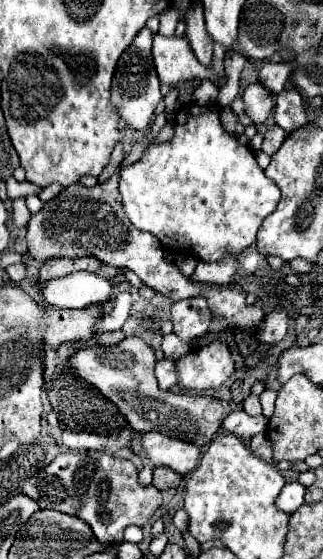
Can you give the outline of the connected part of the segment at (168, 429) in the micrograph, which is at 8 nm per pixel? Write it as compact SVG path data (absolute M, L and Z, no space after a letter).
M125 338L115 346L95 346L85 348L71 356L69 364L75 368L77 376L93 384L101 390L117 408L127 416L129 424L135 430L157 430L161 434L195 442L205 446L213 440L215 432L221 428L223 418L231 412L229 402L213 396L191 396L177 394L171 390L161 390L157 386L153 368L155 368L155 352L151 346L143 342L143 338Z

